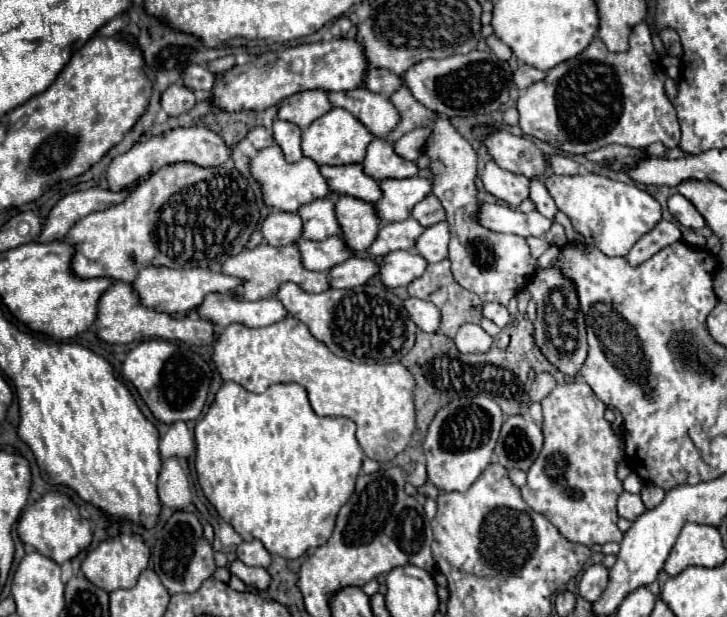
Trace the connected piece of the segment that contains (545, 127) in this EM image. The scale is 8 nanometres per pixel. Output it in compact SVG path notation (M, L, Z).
M644 22L634 26L626 52L610 52L600 36L594 36L582 54L554 66L548 70L544 80L534 82L520 94L516 102L520 112L520 128L526 136L536 136L538 140L544 140L570 154L584 154L606 144L642 148L652 142L662 142L666 148L674 148L680 144L680 124L676 122L672 102L664 94L664 80L666 76L660 76L660 58L652 46L650 30Z

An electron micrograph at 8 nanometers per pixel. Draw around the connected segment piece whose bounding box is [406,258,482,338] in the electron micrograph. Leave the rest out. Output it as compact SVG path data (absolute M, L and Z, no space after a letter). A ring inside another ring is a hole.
M448 258L436 262L436 264L428 264L428 270L424 270L424 274L416 280L412 280L408 286L408 296L420 298L420 300L428 300L432 304L436 304L440 308L440 330L438 334L444 334L446 338L454 338L454 334L458 332L458 328L464 322L472 322L472 324L480 324L482 322L482 302L474 292L464 290L452 276L450 270L450 262Z

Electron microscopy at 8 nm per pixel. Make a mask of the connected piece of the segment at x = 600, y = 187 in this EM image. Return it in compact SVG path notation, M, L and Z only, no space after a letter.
M552 174L542 178L558 210L562 210L572 226L584 236L586 244L600 248L606 256L626 256L630 248L660 222L660 204L636 184L626 184L600 174Z

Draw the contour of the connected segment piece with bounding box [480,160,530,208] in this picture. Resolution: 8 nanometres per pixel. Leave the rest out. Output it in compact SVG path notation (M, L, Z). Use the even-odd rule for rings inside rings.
M488 162L486 168L482 170L482 182L484 188L496 196L498 200L518 208L522 200L528 198L530 194L530 180L524 178L522 174L512 174L510 170L500 168L496 162Z

